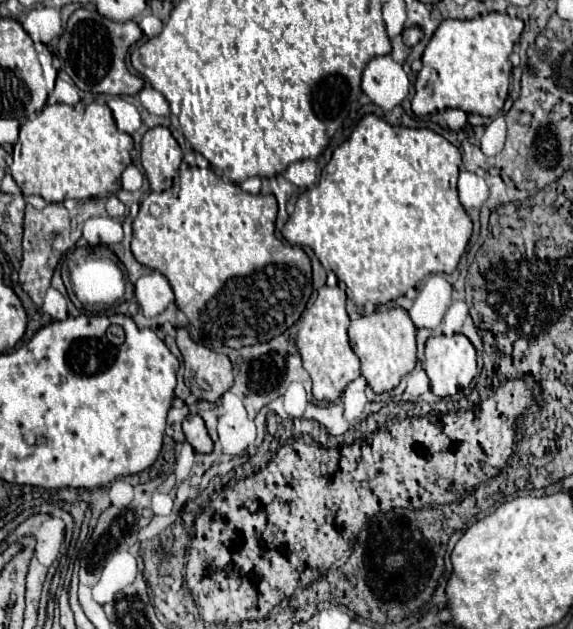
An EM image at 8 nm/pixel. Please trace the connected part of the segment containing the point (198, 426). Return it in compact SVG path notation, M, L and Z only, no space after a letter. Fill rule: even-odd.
M193 413L187 415L183 421L183 431L185 431L187 441L193 445L193 449L197 453L211 453L213 451L213 441L207 433L205 421L199 415L193 415Z

